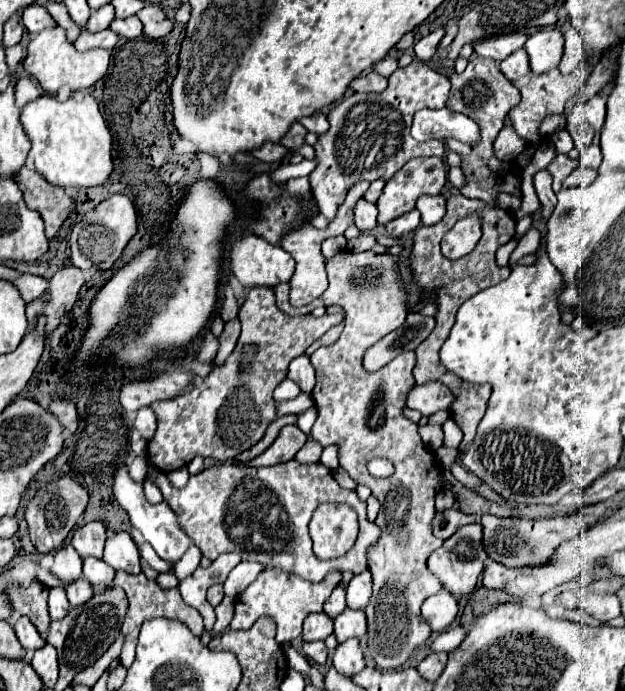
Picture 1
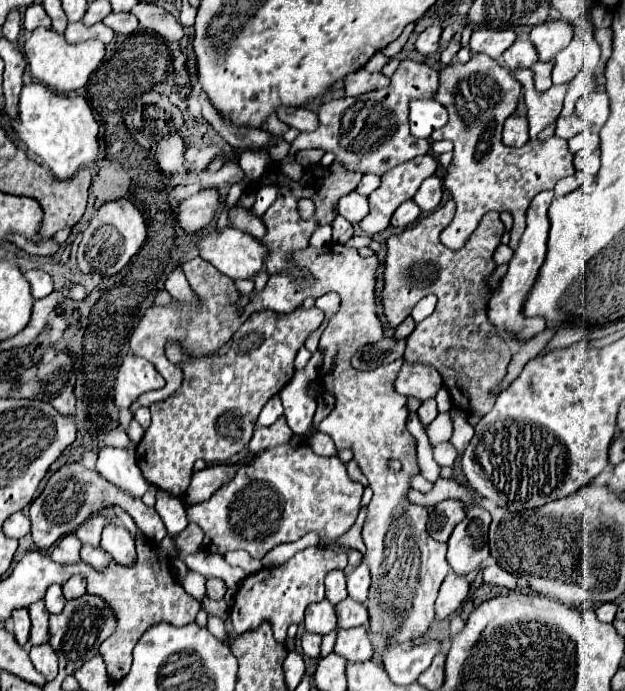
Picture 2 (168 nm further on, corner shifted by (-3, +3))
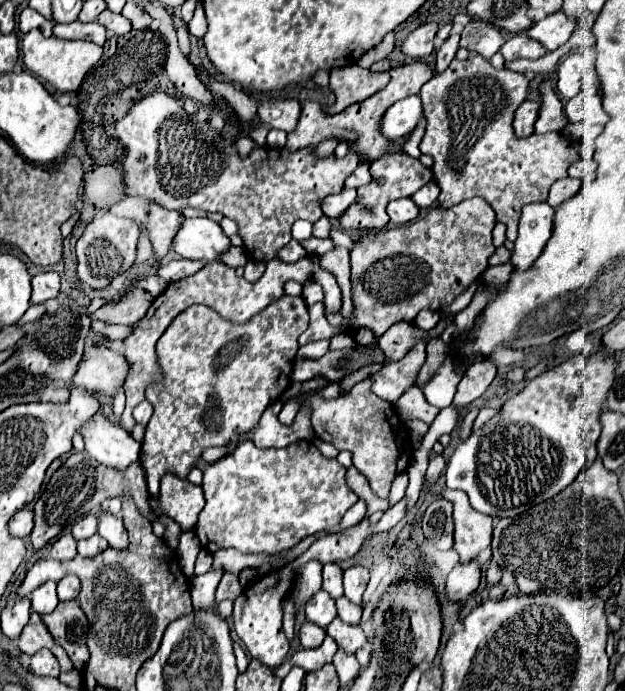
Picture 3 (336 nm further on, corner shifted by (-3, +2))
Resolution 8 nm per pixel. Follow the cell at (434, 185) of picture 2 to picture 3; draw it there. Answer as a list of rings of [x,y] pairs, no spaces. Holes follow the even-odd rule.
[[[431,180],[431,182],[425,184],[423,188],[419,188],[411,198],[413,198],[413,202],[415,202],[419,208],[429,208],[429,206],[435,204],[437,198],[439,198],[439,186]]]

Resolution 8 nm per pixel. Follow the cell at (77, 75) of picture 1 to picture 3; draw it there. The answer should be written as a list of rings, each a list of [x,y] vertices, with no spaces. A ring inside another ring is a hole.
[[[31,30],[23,36],[21,42],[23,62],[27,70],[47,82],[55,92],[73,92],[81,86],[85,74],[99,62],[103,50],[101,46],[87,42],[87,40],[59,40],[55,36],[45,38],[39,30]]]

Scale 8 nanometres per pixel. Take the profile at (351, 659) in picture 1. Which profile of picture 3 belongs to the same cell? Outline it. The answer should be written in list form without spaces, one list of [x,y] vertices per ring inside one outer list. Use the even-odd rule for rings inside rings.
[[[335,618],[327,628],[325,632],[337,642],[339,650],[343,652],[351,652],[355,654],[359,648],[363,648],[367,644],[367,638],[361,630],[361,626],[351,626],[351,624],[345,624],[343,620]]]

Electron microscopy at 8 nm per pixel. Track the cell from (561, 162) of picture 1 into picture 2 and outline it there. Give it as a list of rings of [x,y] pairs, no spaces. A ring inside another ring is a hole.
[[[483,53],[473,55],[467,63],[453,61],[447,65],[439,73],[439,89],[433,99],[447,109],[449,121],[433,131],[431,139],[449,139],[455,145],[443,185],[451,193],[457,213],[451,225],[441,233],[441,243],[455,251],[463,247],[487,211],[509,211],[513,215],[509,247],[517,247],[531,199],[545,189],[553,189],[559,179],[575,173],[573,153],[569,151],[567,141],[553,135],[545,141],[529,140],[521,148],[503,145],[501,129],[505,119],[519,105],[521,83],[509,73],[509,69]]]

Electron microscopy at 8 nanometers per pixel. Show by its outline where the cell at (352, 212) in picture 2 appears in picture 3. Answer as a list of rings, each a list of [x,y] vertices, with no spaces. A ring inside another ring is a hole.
[[[345,188],[345,190],[339,192],[339,194],[327,196],[327,200],[321,202],[321,208],[323,208],[325,216],[329,216],[329,218],[339,218],[339,216],[355,202],[355,196],[357,196],[357,190]]]

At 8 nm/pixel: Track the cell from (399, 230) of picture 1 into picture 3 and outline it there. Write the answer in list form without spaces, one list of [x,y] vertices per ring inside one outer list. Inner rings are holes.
[[[399,198],[387,206],[387,214],[389,214],[393,226],[403,226],[417,218],[419,208],[415,206],[415,202],[411,198]]]

